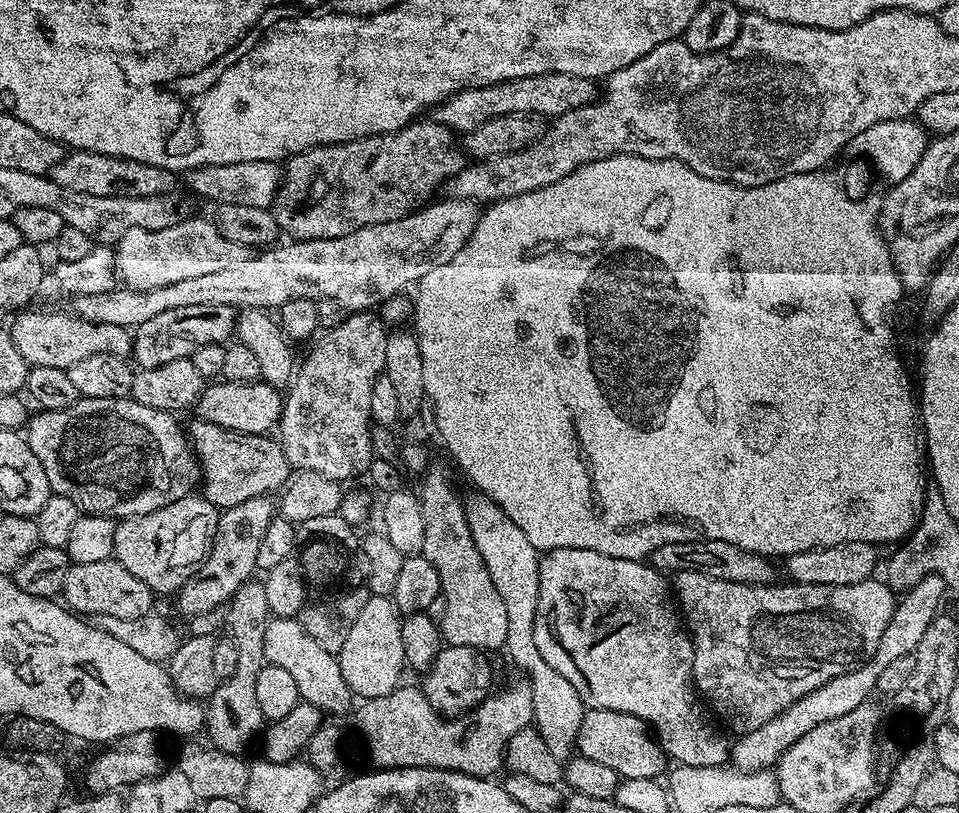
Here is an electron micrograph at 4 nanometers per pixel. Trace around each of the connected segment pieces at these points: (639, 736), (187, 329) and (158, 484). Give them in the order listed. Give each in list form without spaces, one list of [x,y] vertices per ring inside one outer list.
[[[588,708],[582,718],[575,747],[579,755],[610,766],[610,770],[625,780],[656,780],[666,765],[664,749],[660,747],[652,729],[634,712]]]
[[[181,306],[179,310],[165,310],[150,318],[150,322],[136,325],[131,359],[140,368],[157,368],[166,366],[166,362],[191,357],[198,346],[224,344],[235,333],[237,315],[237,309],[230,306]]]
[[[128,396],[114,398],[77,399],[76,403],[53,412],[37,411],[26,425],[26,439],[34,450],[53,493],[70,498],[80,507],[81,513],[94,516],[127,518],[150,514],[170,502],[178,502],[183,496],[197,491],[202,473],[192,451],[185,429],[175,415],[150,406],[142,406]]]

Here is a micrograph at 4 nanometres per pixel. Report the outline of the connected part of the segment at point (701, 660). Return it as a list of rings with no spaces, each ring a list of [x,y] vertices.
[[[678,572],[675,573],[673,580],[676,581],[673,584],[671,581],[670,588],[674,593],[675,603],[678,605],[678,612],[692,637],[692,678],[697,693],[703,697],[706,704],[706,699],[708,699],[709,705],[707,704],[707,707],[709,709],[712,707],[736,731],[736,734],[752,732],[758,726],[762,726],[766,722],[770,722],[775,716],[779,716],[790,703],[788,692],[794,691],[795,688],[800,688],[799,690],[817,688],[825,684],[830,678],[834,678],[843,672],[849,672],[857,664],[871,658],[882,638],[882,634],[886,630],[886,626],[892,621],[898,599],[897,593],[892,591],[885,581],[880,578],[854,582],[854,586],[818,586],[817,584],[794,584],[791,582],[739,584],[738,582],[711,580],[706,578],[706,574]]]

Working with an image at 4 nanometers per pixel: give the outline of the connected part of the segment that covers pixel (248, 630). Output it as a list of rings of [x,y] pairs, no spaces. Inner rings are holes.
[[[253,578],[242,585],[227,605],[228,628],[234,646],[238,646],[238,666],[230,678],[219,681],[211,696],[207,697],[208,717],[204,724],[208,727],[207,739],[211,747],[223,752],[244,754],[248,743],[261,735],[266,721],[262,709],[258,707],[258,697],[254,695],[258,670],[266,663],[262,645],[266,642],[266,626],[270,613],[266,606],[266,590],[259,579]]]

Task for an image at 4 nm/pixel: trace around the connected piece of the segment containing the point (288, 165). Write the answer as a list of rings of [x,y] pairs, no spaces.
[[[420,118],[397,132],[358,138],[345,144],[327,144],[289,156],[282,168],[280,191],[276,193],[274,205],[281,233],[293,241],[329,240],[342,238],[371,224],[385,224],[407,216],[417,206],[423,205],[440,183],[441,187],[465,167],[465,157],[457,141],[455,144],[452,140],[455,140],[454,133],[446,126],[431,118]]]

